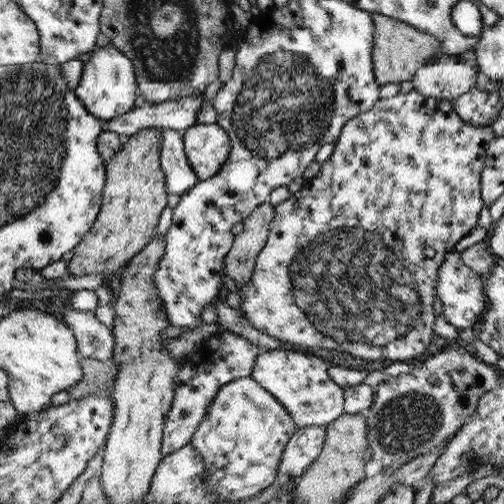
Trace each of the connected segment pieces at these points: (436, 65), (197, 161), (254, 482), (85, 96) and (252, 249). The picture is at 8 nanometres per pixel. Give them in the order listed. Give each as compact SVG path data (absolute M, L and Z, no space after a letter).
M442 52L436 60L419 68L411 80L413 90L423 93L424 96L453 102L460 95L471 91L476 84L478 72L476 67L468 66L471 61L471 52L450 55Z
M217 123L195 124L184 130L183 147L199 180L218 174L228 161L231 137Z
M251 376L233 380L225 384L208 407L207 416L199 424L191 444L203 456L205 474L209 491L218 493L218 502L244 500L262 492L280 479L279 464L282 462L287 442L298 430L291 413L280 404L273 393Z
M109 44L92 52L90 59L83 64L83 73L77 86L76 94L88 112L92 116L102 120L112 120L117 116L127 114L134 106L134 94L136 94L136 78L130 62L131 57L124 56L114 45Z
M270 201L258 205L248 219L244 219L244 229L236 236L235 246L226 257L225 275L238 287L249 283L257 254L267 244L275 208Z

